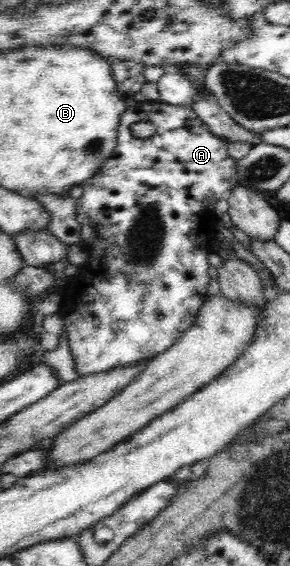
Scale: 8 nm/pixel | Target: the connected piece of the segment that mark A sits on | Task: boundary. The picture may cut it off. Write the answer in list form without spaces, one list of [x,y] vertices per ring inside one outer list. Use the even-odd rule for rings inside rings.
[[[146,100],[132,103],[122,113],[117,126],[114,150],[87,181],[83,180],[81,184],[82,195],[76,199],[75,219],[80,229],[78,245],[87,254],[87,260],[79,266],[75,275],[71,277],[69,284],[62,289],[62,307],[59,314],[62,317],[65,339],[68,341],[68,351],[72,351],[74,364],[81,375],[80,378],[88,374],[98,374],[98,372],[104,372],[104,370],[114,370],[115,366],[121,364],[138,362],[140,359],[152,359],[157,354],[170,348],[181,337],[181,334],[184,334],[184,331],[193,325],[202,304],[210,297],[208,285],[211,278],[208,270],[210,270],[211,265],[208,263],[208,256],[212,252],[212,246],[217,242],[213,236],[212,226],[206,224],[206,222],[214,221],[214,206],[220,198],[223,198],[229,192],[237,172],[238,161],[228,153],[229,143],[226,137],[212,134],[204,121],[186,105],[176,106],[162,101]],[[142,119],[150,119],[156,124],[156,132],[148,140],[138,140],[129,131],[131,124]]]

